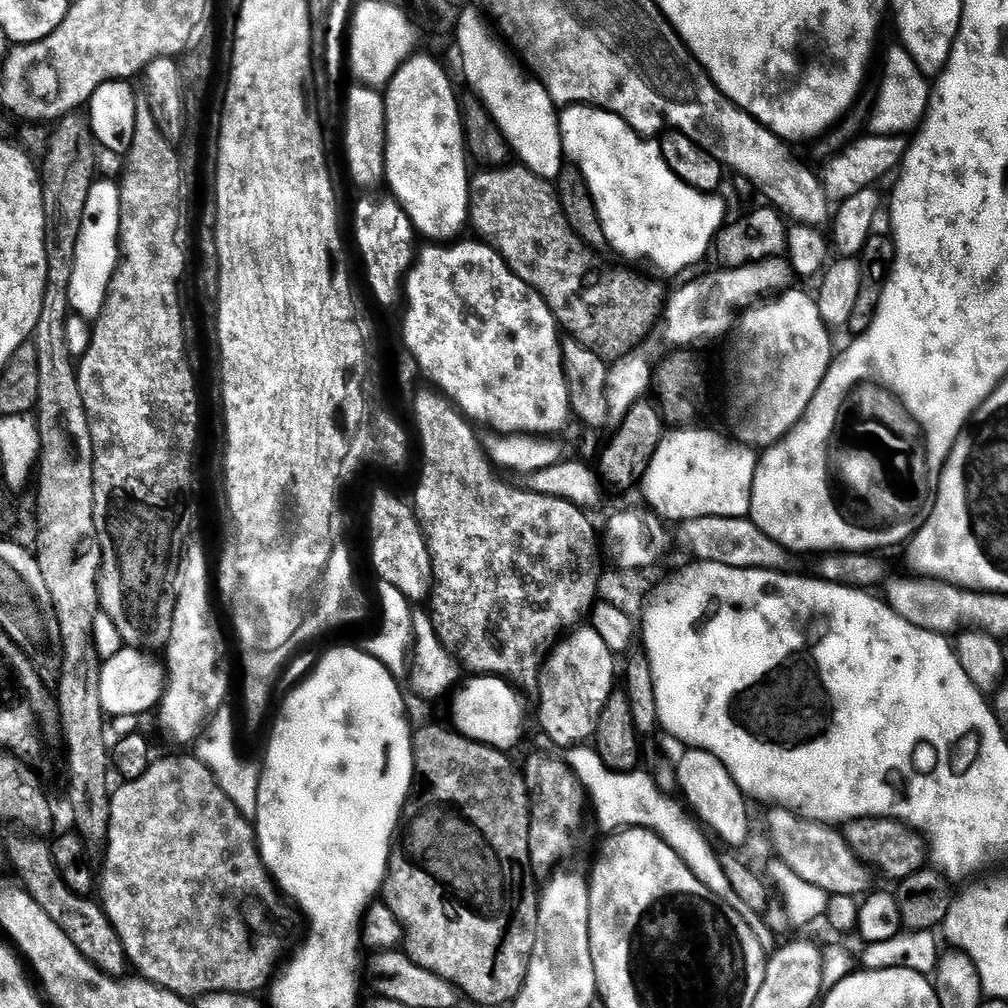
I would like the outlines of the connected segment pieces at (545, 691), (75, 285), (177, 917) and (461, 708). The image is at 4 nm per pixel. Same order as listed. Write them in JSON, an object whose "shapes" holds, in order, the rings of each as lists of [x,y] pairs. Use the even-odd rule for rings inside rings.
{"shapes":[[[[581,626],[575,631],[578,638],[571,640],[569,636],[565,636],[553,648],[551,656],[545,660],[544,667],[538,677],[538,685],[540,684],[540,728],[554,743],[560,744],[561,749],[569,748],[572,745],[583,745],[597,735],[599,722],[590,722],[590,720],[594,720],[594,714],[598,712],[596,704],[600,702],[600,698],[580,698],[580,696],[584,696],[584,690],[594,686],[592,688],[594,692],[598,692],[598,694],[604,692],[604,697],[606,697],[606,692],[612,692],[618,684],[618,681],[616,681],[616,660],[618,660],[618,656],[608,645],[606,638],[598,632],[595,626]]],[[[97,179],[92,184],[90,197],[87,198],[86,210],[83,211],[82,230],[79,232],[78,246],[75,248],[75,266],[70,291],[72,294],[72,305],[76,307],[77,313],[86,316],[97,315],[103,309],[109,294],[111,284],[115,279],[116,270],[120,263],[120,232],[121,232],[121,190],[117,181]],[[112,212],[112,260],[96,260],[96,256],[88,256],[88,240],[84,240],[82,232],[108,232],[108,228],[100,228],[96,220],[100,216],[108,216]]],[[[195,755],[194,757],[168,756],[165,760],[158,760],[158,758],[153,759],[149,768],[140,778],[124,780],[121,785],[121,788],[119,789],[117,787],[112,794],[112,805],[110,806],[110,818],[108,819],[108,831],[106,833],[106,839],[108,839],[108,853],[106,853],[105,856],[102,856],[102,875],[98,880],[98,896],[102,901],[104,912],[109,916],[109,920],[112,922],[112,925],[116,927],[116,932],[122,938],[124,949],[128,952],[131,967],[135,969],[135,971],[137,968],[137,970],[140,971],[137,973],[139,973],[143,979],[151,980],[153,984],[156,984],[160,988],[165,988],[166,990],[170,990],[174,994],[178,994],[179,996],[183,996],[185,998],[193,998],[192,996],[196,996],[195,998],[205,998],[216,992],[256,994],[259,993],[259,988],[267,989],[270,981],[273,979],[274,973],[277,971],[278,965],[281,963],[280,955],[284,952],[284,936],[280,933],[280,900],[282,901],[282,893],[280,889],[276,887],[276,882],[273,880],[271,872],[269,872],[268,868],[265,866],[264,859],[260,857],[260,846],[256,843],[256,829],[253,821],[248,820],[240,813],[240,807],[238,807],[238,805],[231,800],[227,793],[224,792],[224,789],[216,780],[215,774],[207,767],[207,765],[204,764],[203,760],[197,758]],[[224,884],[226,884],[226,902],[230,902],[230,900],[232,900],[232,904],[234,904],[234,918],[236,918],[236,924],[234,924],[234,934],[230,934],[230,938],[216,938],[216,936],[224,936],[222,926],[220,926],[222,922],[218,920],[218,910],[220,910],[218,906],[220,906],[220,896],[222,896],[222,890],[224,890]],[[240,916],[244,916],[244,918],[246,918],[248,928],[240,924]]],[[[476,674],[470,678],[472,679],[465,684],[452,702],[453,708],[458,710],[457,731],[471,740],[482,741],[500,751],[513,751],[512,748],[521,742],[526,732],[526,704],[523,696],[516,690],[517,685],[505,676]]]]}

